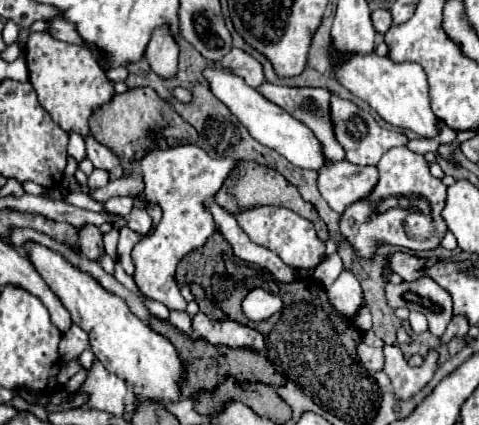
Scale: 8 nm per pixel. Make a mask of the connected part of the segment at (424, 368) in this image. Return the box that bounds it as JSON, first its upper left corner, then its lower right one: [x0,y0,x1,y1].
[383,350,439,400]

